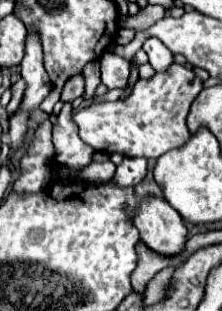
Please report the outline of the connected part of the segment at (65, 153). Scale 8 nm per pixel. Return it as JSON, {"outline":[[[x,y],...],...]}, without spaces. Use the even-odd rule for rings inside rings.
{"outline":[[[70,104],[62,106],[54,126],[54,166],[64,166],[74,172],[84,170],[92,162],[94,150],[78,136],[78,124],[72,120]]]}

